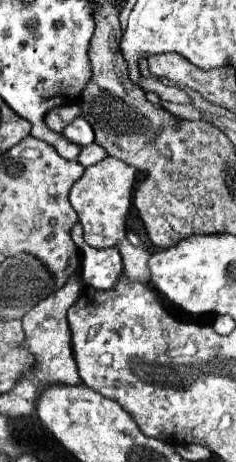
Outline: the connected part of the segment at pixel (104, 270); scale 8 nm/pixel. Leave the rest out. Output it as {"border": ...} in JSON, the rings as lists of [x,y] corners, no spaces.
{"border":[[[81,224],[73,228],[73,242],[82,251],[81,274],[84,285],[99,292],[111,290],[123,272],[121,254],[117,252],[117,248],[109,248],[109,250],[91,248],[83,239]]]}

